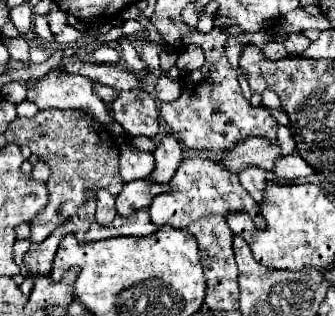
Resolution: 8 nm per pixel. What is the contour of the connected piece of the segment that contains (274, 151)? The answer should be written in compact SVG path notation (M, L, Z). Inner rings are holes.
M248 138L242 144L228 150L222 162L226 168L232 168L232 172L238 174L248 164L272 170L272 164L276 164L280 156L282 150L278 144L270 144L270 140L260 140L260 138Z

